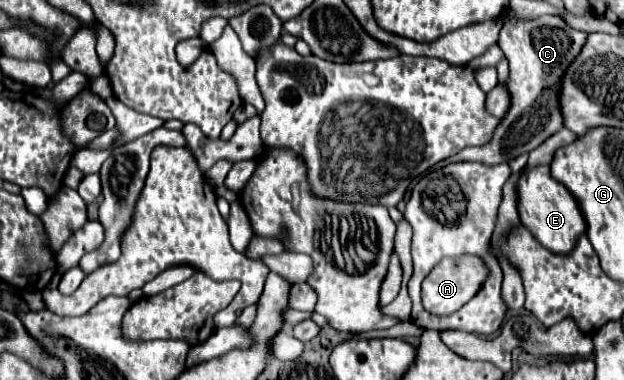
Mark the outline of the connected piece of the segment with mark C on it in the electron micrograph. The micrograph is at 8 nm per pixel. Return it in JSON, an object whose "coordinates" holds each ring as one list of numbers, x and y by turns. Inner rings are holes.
{"coordinates":[[541,16,537,20,509,20,503,24,499,34,499,46,509,60,509,98,511,106,503,118,513,118,513,132,505,130,503,126,493,132,493,138,483,146,465,148,453,158,447,158,421,176,411,180,404,201,408,201,414,186,421,178,433,170,456,162,481,162,487,166,505,164,521,154,529,154,537,146,541,146,549,136,563,128,563,114,561,114,561,82,571,66,571,60,579,56,583,44,587,42,587,32,575,30,567,26,559,16]]}

